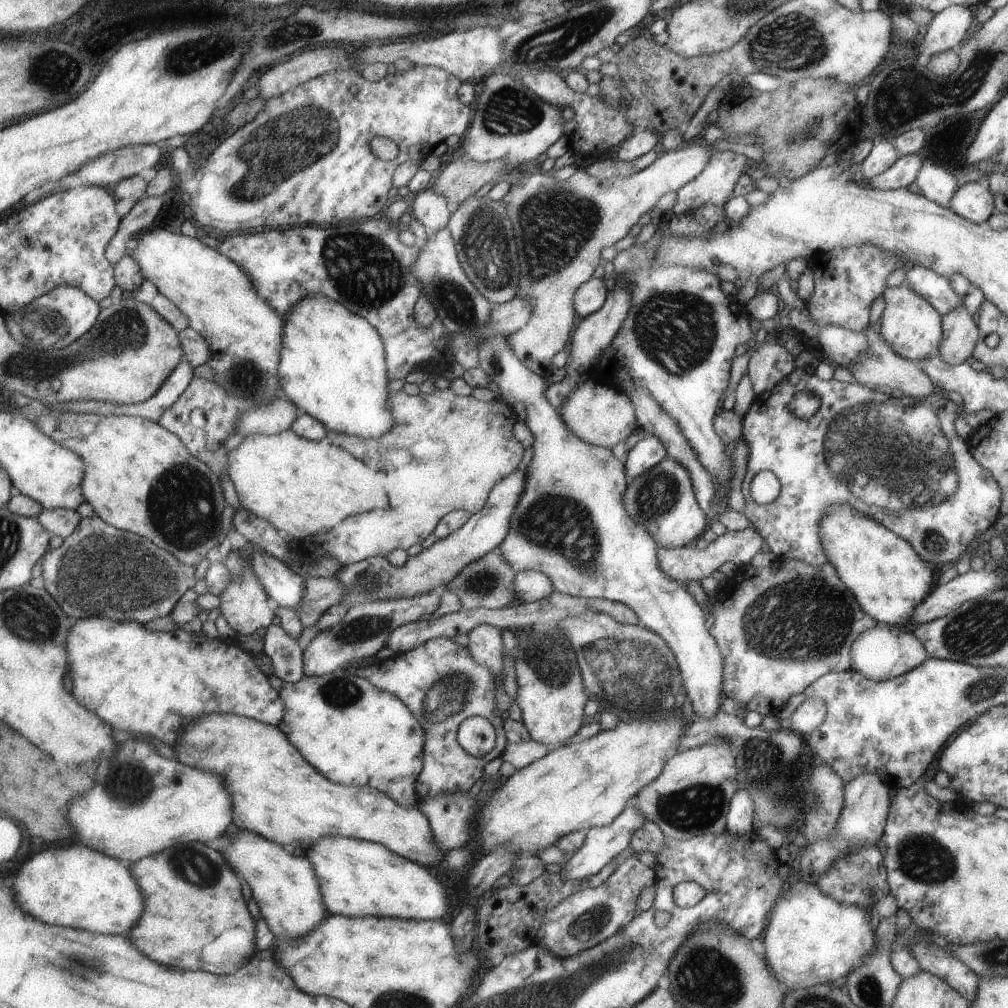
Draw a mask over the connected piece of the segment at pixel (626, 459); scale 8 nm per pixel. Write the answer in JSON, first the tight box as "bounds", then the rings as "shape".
{"bounds":[622,434,666,478],"shape":[[[646,434],[644,438],[637,441],[625,453],[622,461],[624,469],[632,478],[640,475],[644,470],[649,470],[666,456],[666,450],[659,438],[655,435]]]}

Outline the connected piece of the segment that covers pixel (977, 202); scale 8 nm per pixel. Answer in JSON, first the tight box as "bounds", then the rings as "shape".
{"bounds":[947,182,994,225],"shape":[[[984,182],[966,183],[955,191],[947,207],[961,218],[980,225],[994,214],[992,194]]]}

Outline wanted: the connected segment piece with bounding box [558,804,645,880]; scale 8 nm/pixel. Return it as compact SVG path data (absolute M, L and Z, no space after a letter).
M628 804L609 824L586 830L583 846L572 854L558 874L565 880L577 880L599 872L604 864L613 860L621 850L630 844L631 835L643 822L645 820L642 813L633 804Z

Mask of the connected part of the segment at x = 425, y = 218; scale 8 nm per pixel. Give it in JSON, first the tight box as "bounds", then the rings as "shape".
{"bounds":[411,186,450,234],"shape":[[[430,186],[417,194],[411,210],[415,220],[423,226],[428,234],[436,233],[445,227],[450,215],[446,200],[433,191]]]}

